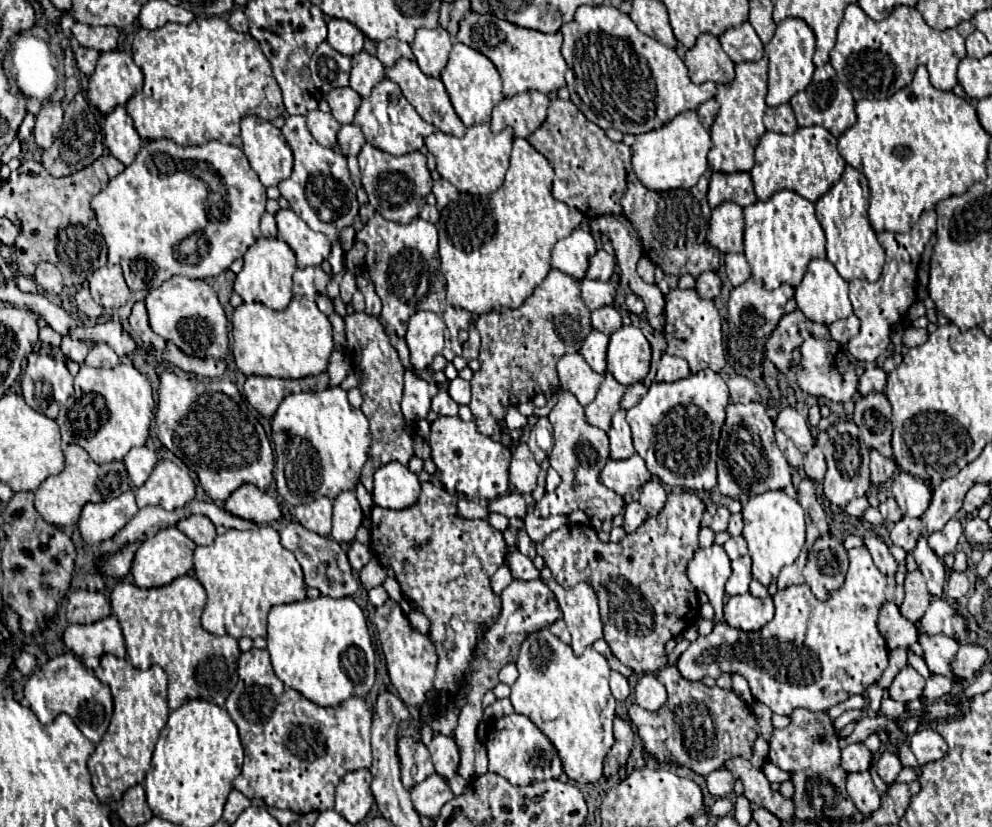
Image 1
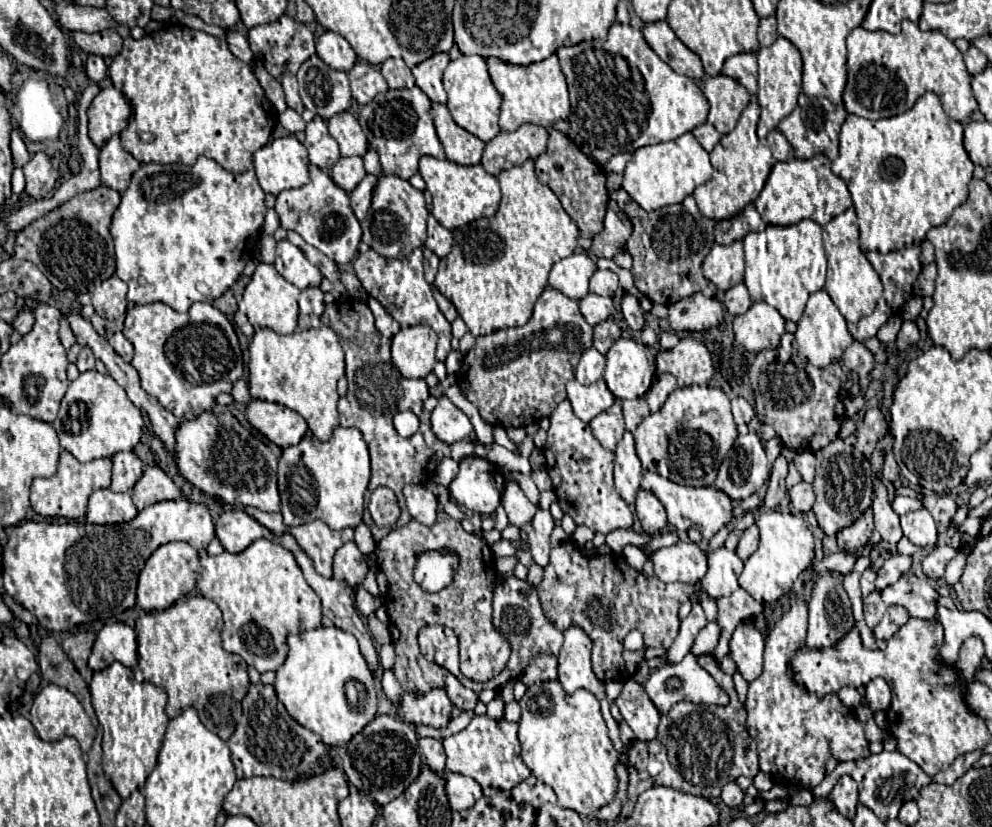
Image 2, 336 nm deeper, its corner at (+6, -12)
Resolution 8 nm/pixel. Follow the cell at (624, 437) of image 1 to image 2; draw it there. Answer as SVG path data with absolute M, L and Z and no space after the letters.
M626 430L622 440L616 446L616 462L614 462L614 480L616 480L616 490L624 498L626 504L634 504L636 494L640 490L640 480L642 480L644 468L638 462L636 450L634 450L634 438Z

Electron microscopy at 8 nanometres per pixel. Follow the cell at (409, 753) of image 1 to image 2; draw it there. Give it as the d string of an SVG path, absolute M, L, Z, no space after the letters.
M376 716L348 742L342 768L352 786L356 786L360 792L366 792L374 802L384 806L402 796L406 788L418 778L420 756L422 754L414 726L392 716Z

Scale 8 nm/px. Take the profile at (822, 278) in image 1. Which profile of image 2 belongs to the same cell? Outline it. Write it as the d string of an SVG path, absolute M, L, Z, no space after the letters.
M818 290L808 298L806 310L798 322L798 330L794 336L796 336L800 352L810 360L810 364L814 364L818 368L824 368L830 362L838 362L842 358L846 346L850 346L850 342L854 342L846 328L846 318L840 314L840 310L836 308L836 304L832 302L832 298L828 296L826 290Z

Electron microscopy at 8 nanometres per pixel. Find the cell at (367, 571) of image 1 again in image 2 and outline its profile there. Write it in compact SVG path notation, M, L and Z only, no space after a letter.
M372 614L372 616L368 616L368 618L366 618L366 622L368 622L368 628L370 628L370 632L372 632L372 636L374 636L376 644L390 642L390 632L388 632L388 626L386 626L386 624L382 624L374 614Z

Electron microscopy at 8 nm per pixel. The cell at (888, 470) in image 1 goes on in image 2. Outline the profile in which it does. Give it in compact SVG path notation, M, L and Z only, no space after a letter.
M868 508L856 522L838 532L838 546L846 552L856 552L862 546L866 546L872 530L874 530L874 516L872 508Z

